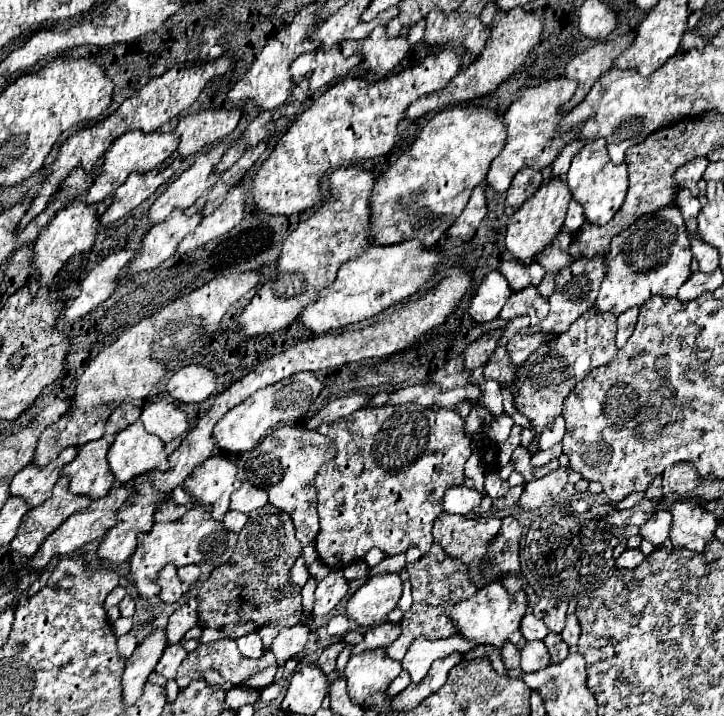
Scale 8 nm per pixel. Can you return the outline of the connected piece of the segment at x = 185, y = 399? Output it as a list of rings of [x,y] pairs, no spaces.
[[[201,365],[177,369],[167,383],[167,395],[179,403],[201,403],[209,399],[215,389],[217,375]]]

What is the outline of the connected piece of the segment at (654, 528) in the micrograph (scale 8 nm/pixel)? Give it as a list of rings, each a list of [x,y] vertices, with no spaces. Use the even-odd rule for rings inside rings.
[[[657,511],[643,527],[641,527],[641,537],[651,541],[655,549],[661,549],[667,533],[669,533],[669,525],[671,525],[671,517],[669,511]]]

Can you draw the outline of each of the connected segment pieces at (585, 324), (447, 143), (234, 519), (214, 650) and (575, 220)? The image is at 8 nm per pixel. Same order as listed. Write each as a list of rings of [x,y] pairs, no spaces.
[[[589,309],[583,313],[567,333],[561,333],[547,345],[541,345],[521,367],[519,367],[519,393],[515,397],[515,407],[519,413],[529,417],[535,425],[535,441],[539,441],[541,431],[549,425],[557,415],[561,415],[565,397],[575,389],[575,385],[585,379],[595,367],[607,365],[617,355],[615,345],[615,315],[601,313],[597,309]]]
[[[461,107],[437,113],[411,147],[379,177],[373,191],[371,233],[377,245],[421,239],[435,245],[463,213],[473,189],[487,177],[491,161],[501,153],[507,127],[493,107]]]
[[[227,511],[223,523],[225,523],[227,529],[239,533],[239,531],[243,529],[243,525],[247,523],[247,515],[245,515],[245,513],[239,513],[239,511]]]
[[[265,625],[265,629],[259,629],[259,635],[263,637],[265,647],[267,647],[267,651],[265,651],[265,655],[263,655],[261,659],[241,657],[239,649],[237,649],[237,643],[235,643],[233,639],[219,639],[219,641],[211,641],[211,643],[207,643],[207,645],[199,645],[199,647],[195,647],[195,649],[183,659],[183,663],[181,663],[179,669],[177,669],[175,681],[177,681],[179,687],[185,687],[185,685],[189,685],[189,681],[201,677],[205,671],[215,669],[215,671],[221,673],[221,677],[223,677],[225,681],[229,681],[229,683],[233,683],[233,685],[237,685],[237,687],[263,689],[263,687],[267,687],[267,685],[273,683],[273,677],[275,677],[275,671],[277,671],[277,661],[275,661],[273,651],[271,651],[271,643],[273,643],[273,639],[277,637],[277,633],[279,633],[279,627],[277,627],[277,625]]]
[[[571,201],[569,203],[569,211],[567,211],[567,219],[565,219],[565,229],[569,233],[577,233],[579,227],[585,223],[585,213],[583,213],[583,207],[577,203],[577,201]]]

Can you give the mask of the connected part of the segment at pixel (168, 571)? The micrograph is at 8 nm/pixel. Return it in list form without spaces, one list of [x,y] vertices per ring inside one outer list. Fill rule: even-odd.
[[[165,565],[159,573],[157,573],[157,585],[161,587],[159,591],[159,599],[163,603],[175,603],[181,599],[183,591],[181,591],[181,581],[177,577],[177,567],[175,565]]]

